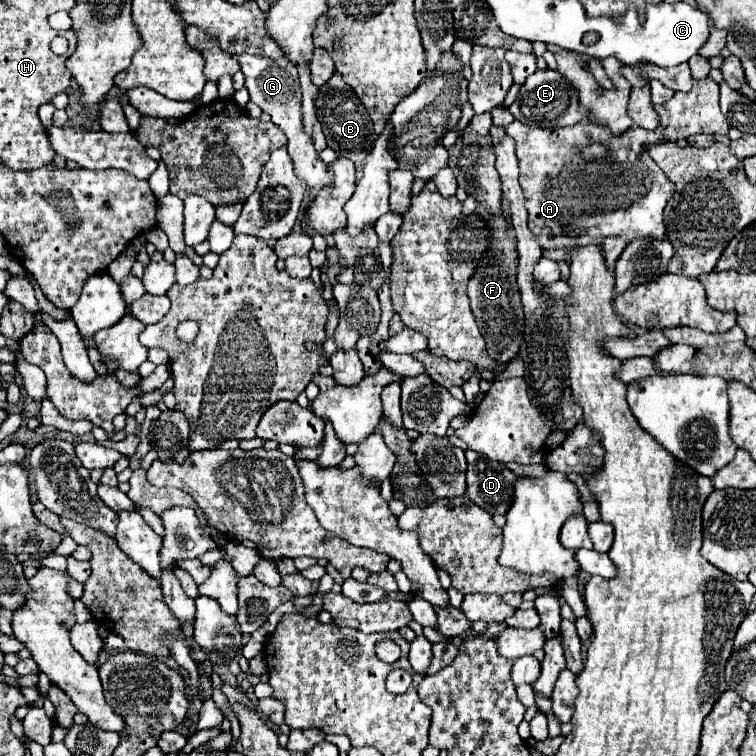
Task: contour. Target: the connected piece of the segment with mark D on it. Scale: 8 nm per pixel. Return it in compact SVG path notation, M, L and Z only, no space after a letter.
M467 450L467 496L491 514L507 514L513 500L515 474L501 462L491 462L481 454Z

